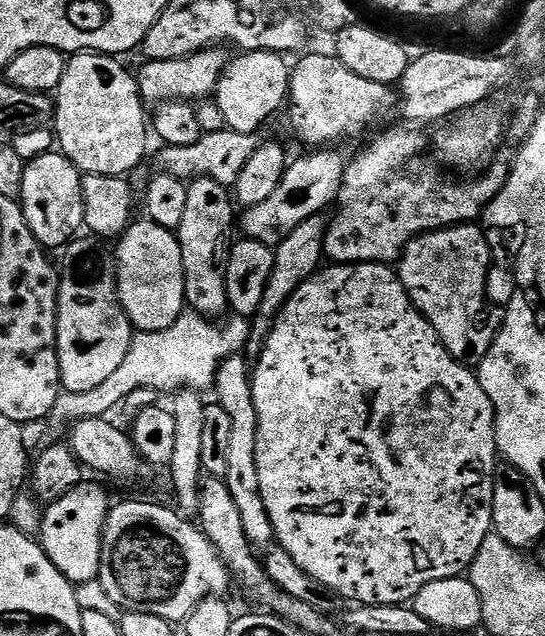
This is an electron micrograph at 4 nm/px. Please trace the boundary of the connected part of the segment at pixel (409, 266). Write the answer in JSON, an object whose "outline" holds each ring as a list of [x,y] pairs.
{"outline":[[[467,224],[421,234],[406,245],[406,251],[396,266],[396,273],[408,296],[414,301],[414,307],[432,324],[446,351],[463,364],[482,362],[488,348],[492,348],[496,333],[495,323],[486,319],[486,277],[490,274],[490,246],[481,229],[481,225]]]}

